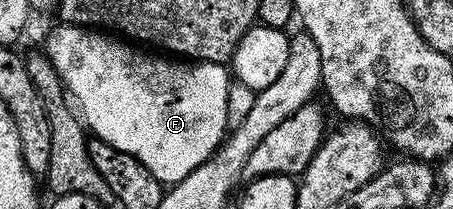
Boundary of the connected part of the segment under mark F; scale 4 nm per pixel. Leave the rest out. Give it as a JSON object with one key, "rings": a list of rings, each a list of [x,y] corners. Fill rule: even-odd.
{"rings":[[[58,25],[46,39],[44,54],[52,61],[56,73],[62,78],[63,88],[72,99],[74,94],[73,102],[76,107],[78,102],[77,110],[85,126],[97,138],[113,145],[117,151],[139,159],[163,185],[173,185],[188,177],[226,139],[230,118],[228,93],[232,75],[221,63],[179,61],[174,57],[154,60],[152,56],[137,49],[142,50],[98,29]]]}

